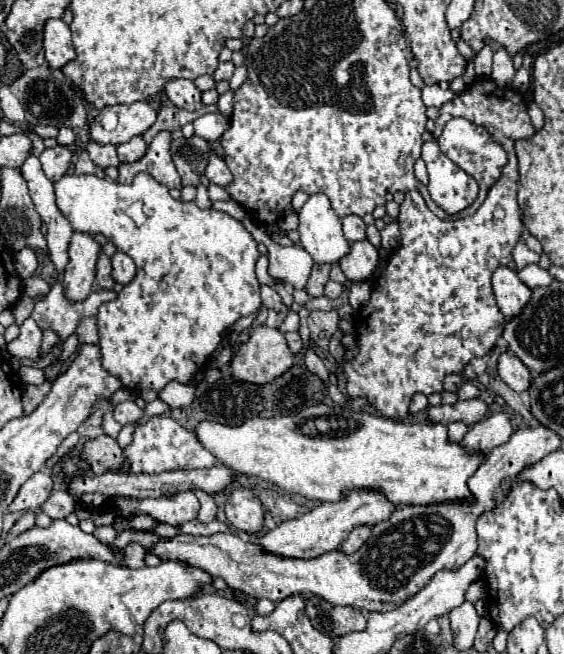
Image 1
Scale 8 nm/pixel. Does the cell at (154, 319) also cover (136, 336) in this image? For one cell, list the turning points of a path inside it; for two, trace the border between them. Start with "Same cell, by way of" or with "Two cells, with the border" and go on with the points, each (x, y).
Same cell, by way of (141, 338)

